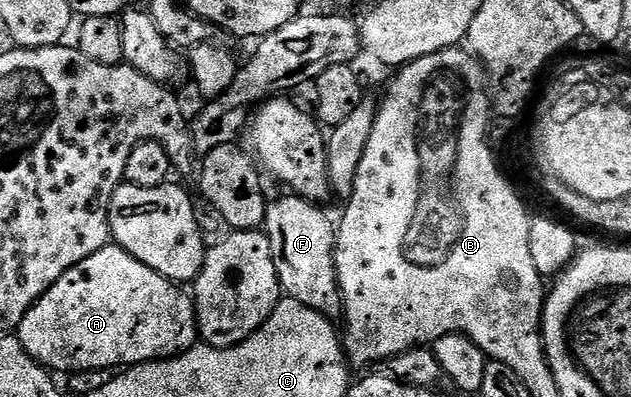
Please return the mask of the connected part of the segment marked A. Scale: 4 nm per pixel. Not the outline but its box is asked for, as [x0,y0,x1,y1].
[17,243,197,371]

